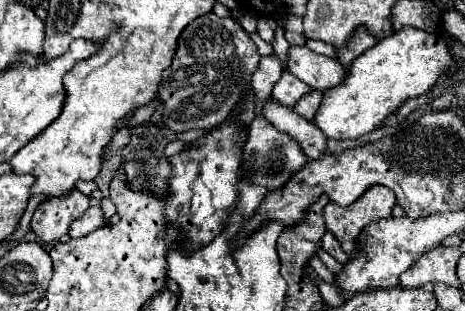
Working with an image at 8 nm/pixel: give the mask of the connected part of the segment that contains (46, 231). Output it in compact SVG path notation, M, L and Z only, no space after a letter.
M73 188L67 196L47 198L37 206L31 218L31 230L45 244L57 242L61 236L67 234L69 224L79 218L87 208L89 196L81 194L77 188Z

